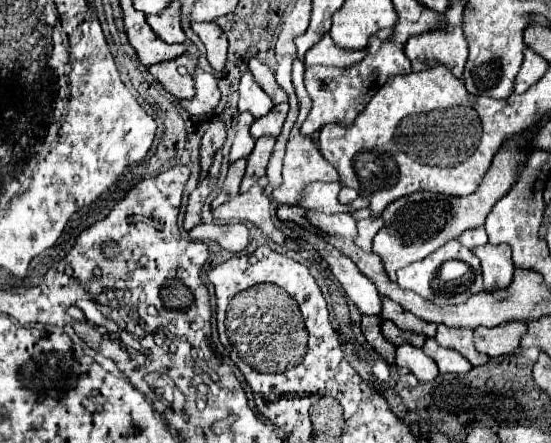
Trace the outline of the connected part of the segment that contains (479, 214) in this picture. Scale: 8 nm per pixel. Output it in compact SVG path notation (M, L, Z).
M513 139L513 143L505 143L505 147L501 147L501 151L495 155L495 161L491 163L489 171L485 173L483 181L479 183L473 195L453 197L437 191L417 191L409 197L401 197L393 201L383 211L381 215L383 227L373 239L373 253L381 257L391 281L395 281L397 269L429 257L433 251L443 247L447 241L457 239L467 229L483 227L489 207L493 207L493 203L497 203L497 199L505 195L505 191L509 191L509 187L513 185L517 163L523 163L527 157L527 155L517 155L517 151L513 151L517 143L521 143L521 139Z

